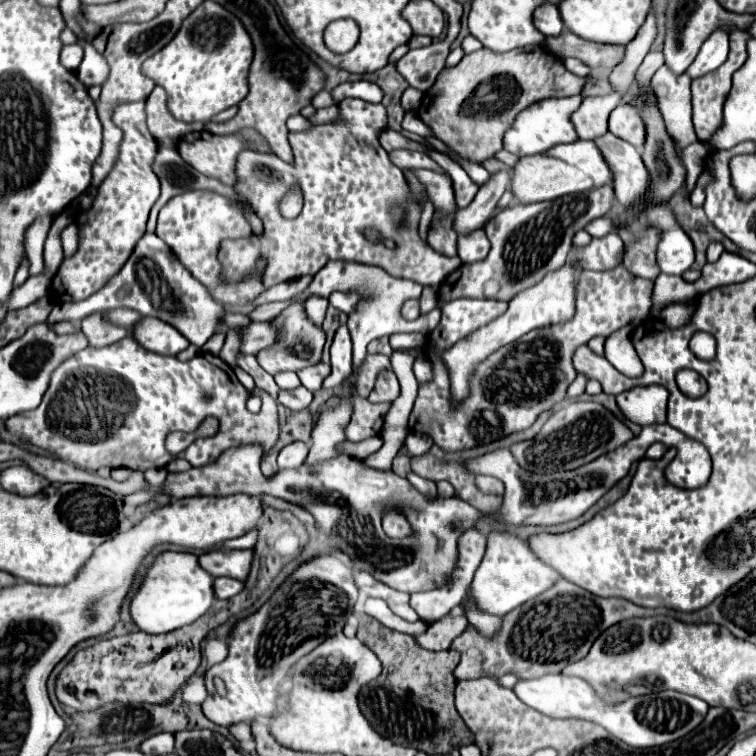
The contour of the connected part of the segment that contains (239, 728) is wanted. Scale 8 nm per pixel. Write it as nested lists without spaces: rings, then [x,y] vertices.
[[[244,722],[232,724],[232,726],[228,726],[228,730],[230,730],[230,734],[232,734],[236,740],[250,740],[250,738],[252,738],[250,728],[248,728],[248,724],[244,724]]]

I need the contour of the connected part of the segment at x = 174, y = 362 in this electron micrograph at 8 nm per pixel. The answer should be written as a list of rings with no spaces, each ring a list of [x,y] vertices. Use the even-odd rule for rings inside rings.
[[[132,336],[106,346],[106,348],[86,348],[68,360],[64,360],[52,374],[50,386],[42,398],[42,404],[36,410],[16,414],[6,420],[6,428],[18,434],[22,440],[48,450],[56,458],[70,462],[78,468],[96,472],[102,466],[110,468],[130,468],[130,470],[148,470],[148,468],[164,468],[172,454],[166,452],[164,440],[170,432],[194,432],[202,424],[206,416],[214,416],[220,426],[216,436],[198,438],[186,448],[180,456],[186,458],[192,466],[202,468],[220,458],[226,448],[246,446],[246,444],[260,444],[262,458],[276,446],[280,436],[280,422],[278,422],[278,404],[276,400],[260,390],[246,390],[238,381],[232,368],[222,360],[218,364],[216,356],[198,354],[188,362],[180,362],[174,356],[162,356],[144,350]],[[250,396],[258,396],[262,400],[262,412],[252,414],[246,410],[246,402]]]

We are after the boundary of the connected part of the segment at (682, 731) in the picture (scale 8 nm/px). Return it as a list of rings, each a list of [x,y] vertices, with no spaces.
[[[546,674],[536,680],[520,680],[514,686],[514,692],[526,706],[550,718],[590,720],[594,724],[604,726],[610,734],[624,740],[632,748],[652,748],[682,738],[688,732],[692,732],[708,712],[708,704],[704,700],[674,690],[664,690],[650,696],[636,696],[626,700],[624,704],[608,706],[592,692],[588,682],[564,674]]]

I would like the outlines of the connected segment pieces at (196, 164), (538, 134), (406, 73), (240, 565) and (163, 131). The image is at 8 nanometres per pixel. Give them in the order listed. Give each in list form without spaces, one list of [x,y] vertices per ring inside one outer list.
[[[188,134],[178,142],[178,150],[186,164],[192,164],[192,168],[200,170],[204,176],[232,186],[236,182],[236,156],[240,150],[246,150],[246,144],[240,136]]]
[[[568,96],[568,98],[546,98],[532,106],[528,106],[524,112],[518,114],[516,122],[505,133],[503,148],[519,157],[543,153],[564,142],[578,140],[574,124],[570,120],[570,114],[582,104],[580,96]]]
[[[436,40],[426,48],[408,50],[396,62],[396,70],[408,80],[410,86],[418,88],[420,92],[426,92],[434,84],[438,72],[444,68],[448,54],[450,54],[450,42]]]
[[[216,548],[198,556],[200,568],[208,570],[210,576],[214,578],[230,576],[236,580],[246,580],[252,560],[254,560],[252,550],[228,550],[228,548]]]
[[[156,86],[152,94],[146,98],[146,120],[148,120],[148,130],[156,140],[162,140],[166,136],[176,140],[188,132],[204,130],[204,122],[186,124],[174,120],[166,108],[166,92],[160,86]]]

